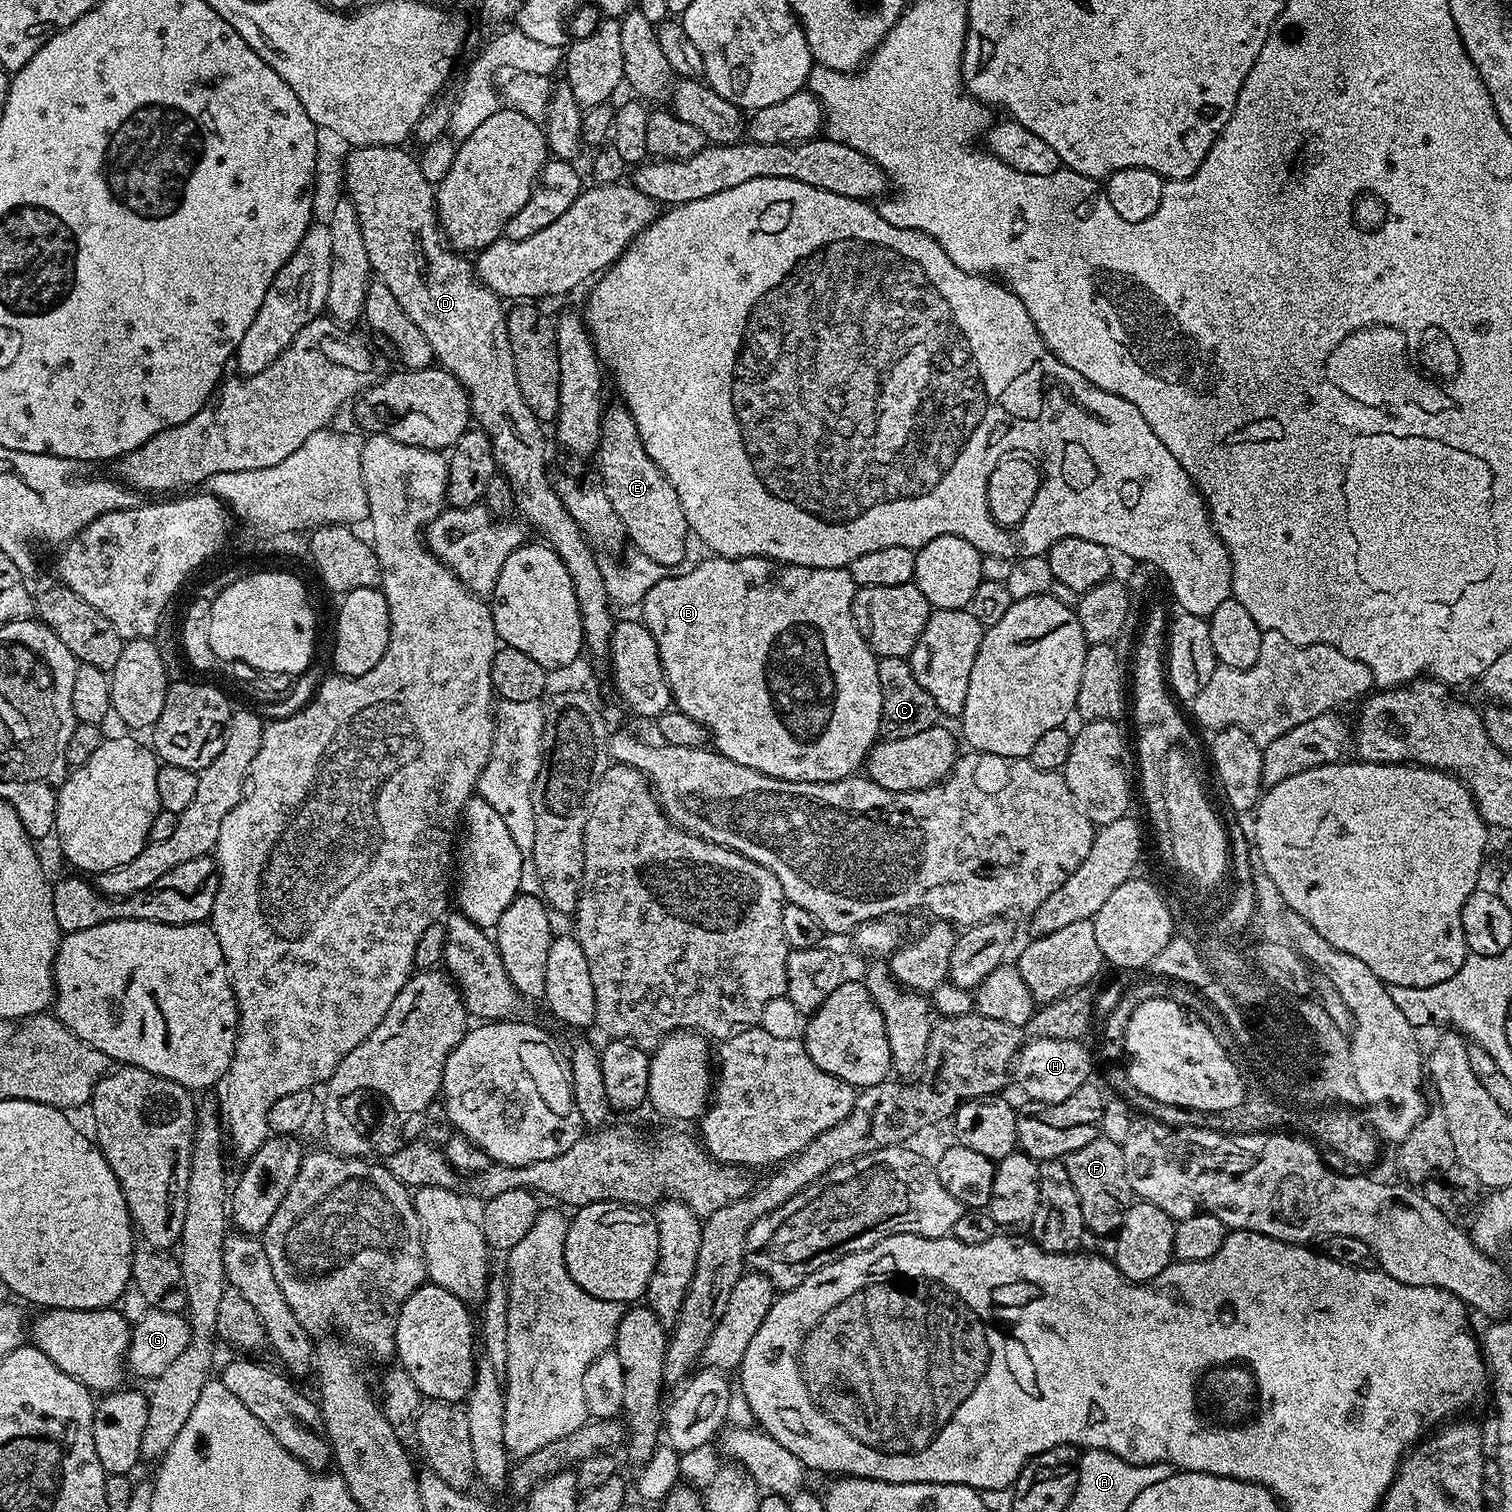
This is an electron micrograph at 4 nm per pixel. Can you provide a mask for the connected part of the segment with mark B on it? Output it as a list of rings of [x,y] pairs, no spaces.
[[[715,554],[707,557],[701,564],[693,566],[689,572],[684,572],[681,576],[671,574],[658,582],[657,585],[651,586],[645,593],[642,601],[642,609],[644,608],[644,616],[642,615],[642,623],[650,630],[650,634],[654,638],[654,642],[658,642],[658,656],[662,658],[662,670],[666,674],[666,682],[672,691],[672,702],[675,711],[686,714],[690,718],[694,718],[694,722],[698,722],[703,728],[707,729],[710,735],[710,744],[717,752],[721,752],[726,758],[730,758],[730,762],[738,762],[738,766],[750,766],[750,770],[758,770],[767,776],[774,778],[782,778],[790,782],[834,782],[835,780],[844,780],[848,776],[855,776],[861,771],[862,765],[868,757],[868,751],[873,744],[877,743],[880,736],[880,719],[882,718],[882,686],[878,682],[878,659],[871,646],[869,646],[862,634],[858,630],[858,626],[854,622],[854,614],[852,613],[852,603],[854,602],[854,594],[858,585],[854,582],[854,578],[848,573],[847,568],[811,568],[810,566],[798,566],[797,564],[782,564],[778,560],[770,560],[766,556],[739,556],[738,559],[732,560],[728,556],[718,556]]]

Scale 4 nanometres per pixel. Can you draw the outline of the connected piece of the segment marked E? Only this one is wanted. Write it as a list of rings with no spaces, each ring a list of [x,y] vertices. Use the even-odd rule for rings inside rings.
[[[615,402],[603,409],[600,417],[600,445],[596,447],[594,460],[600,463],[598,475],[606,490],[606,498],[614,506],[614,514],[622,518],[627,543],[653,562],[671,570],[684,560],[688,552],[690,529],[678,490],[664,477],[659,468],[646,454],[638,434],[638,426],[623,403]]]

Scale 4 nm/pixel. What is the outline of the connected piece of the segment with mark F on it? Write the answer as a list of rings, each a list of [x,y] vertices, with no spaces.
[[[1099,1135],[1094,1142],[1086,1142],[1082,1150],[1074,1150],[1063,1157],[1063,1162],[1078,1194],[1078,1206],[1082,1206],[1085,1229],[1096,1236],[1111,1237],[1119,1232],[1126,1210],[1130,1210],[1134,1203],[1132,1187],[1130,1182],[1126,1182],[1126,1162],[1122,1158],[1120,1144]]]

